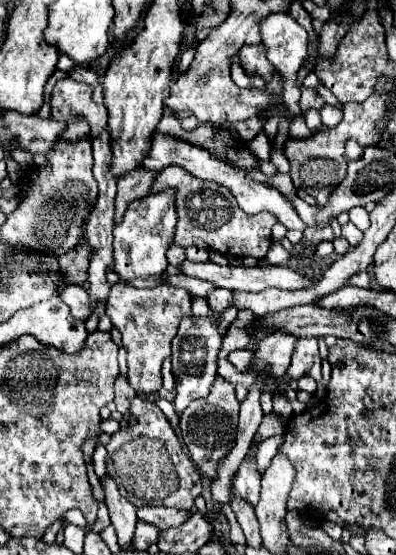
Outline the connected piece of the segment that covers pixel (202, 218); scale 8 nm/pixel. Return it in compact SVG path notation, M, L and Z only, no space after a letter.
M167 167L157 173L151 185L151 193L161 193L163 189L173 189L175 193L175 211L179 217L173 241L175 245L199 245L207 251L217 251L229 257L249 255L263 259L267 255L267 249L271 245L271 227L277 223L271 213L247 215L239 209L239 205L235 205L235 199L223 187L209 181L199 181L197 177L191 177L185 169L179 167Z

